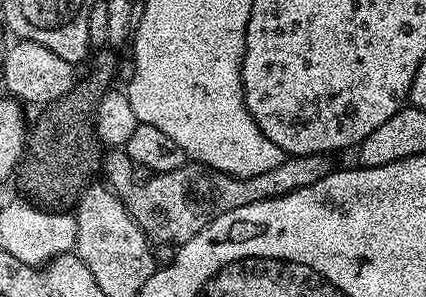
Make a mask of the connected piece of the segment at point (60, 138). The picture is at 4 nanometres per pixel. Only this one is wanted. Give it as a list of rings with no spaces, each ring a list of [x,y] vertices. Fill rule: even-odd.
[[[100,58],[92,66],[93,74],[88,74],[79,79],[75,86],[66,92],[58,100],[51,102],[49,106],[43,107],[40,114],[30,126],[30,133],[26,143],[26,153],[18,167],[18,179],[20,186],[25,190],[27,197],[37,206],[45,208],[72,208],[80,201],[80,195],[93,181],[95,174],[99,175],[102,170],[102,143],[96,134],[96,107],[100,98],[107,93],[113,85],[112,77],[117,77],[117,63],[107,62]]]

